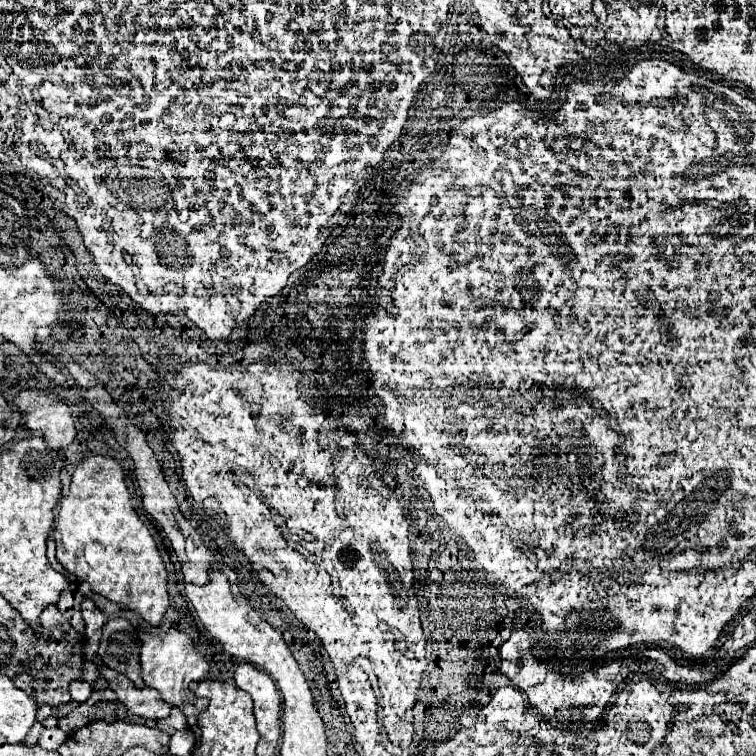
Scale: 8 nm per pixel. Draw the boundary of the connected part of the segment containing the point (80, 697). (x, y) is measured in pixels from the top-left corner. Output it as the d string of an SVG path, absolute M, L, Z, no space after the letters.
M75 680L75 682L71 682L69 692L71 692L71 698L75 702L85 702L89 698L89 694L91 694L91 686L85 680Z

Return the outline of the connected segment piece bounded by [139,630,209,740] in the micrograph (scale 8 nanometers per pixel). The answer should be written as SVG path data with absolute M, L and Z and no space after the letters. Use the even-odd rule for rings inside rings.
M169 630L163 636L149 636L145 632L139 632L139 638L143 642L141 646L141 678L145 680L147 686L155 688L161 692L163 700L171 706L177 706L183 710L187 724L191 726L195 738L199 740L199 730L197 730L197 718L203 712L201 708L201 700L189 690L189 682L193 680L203 680L207 676L209 664L205 662L205 658L201 658L195 650L193 640L179 630Z

